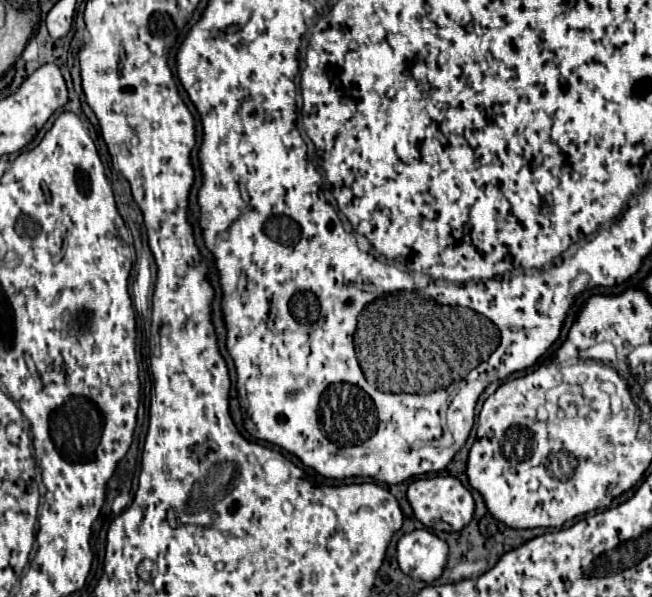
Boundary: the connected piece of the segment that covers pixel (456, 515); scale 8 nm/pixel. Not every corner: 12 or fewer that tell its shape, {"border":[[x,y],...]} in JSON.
{"border":[[452,475],[424,477],[406,493],[416,519],[460,531],[474,515],[472,493]]}

